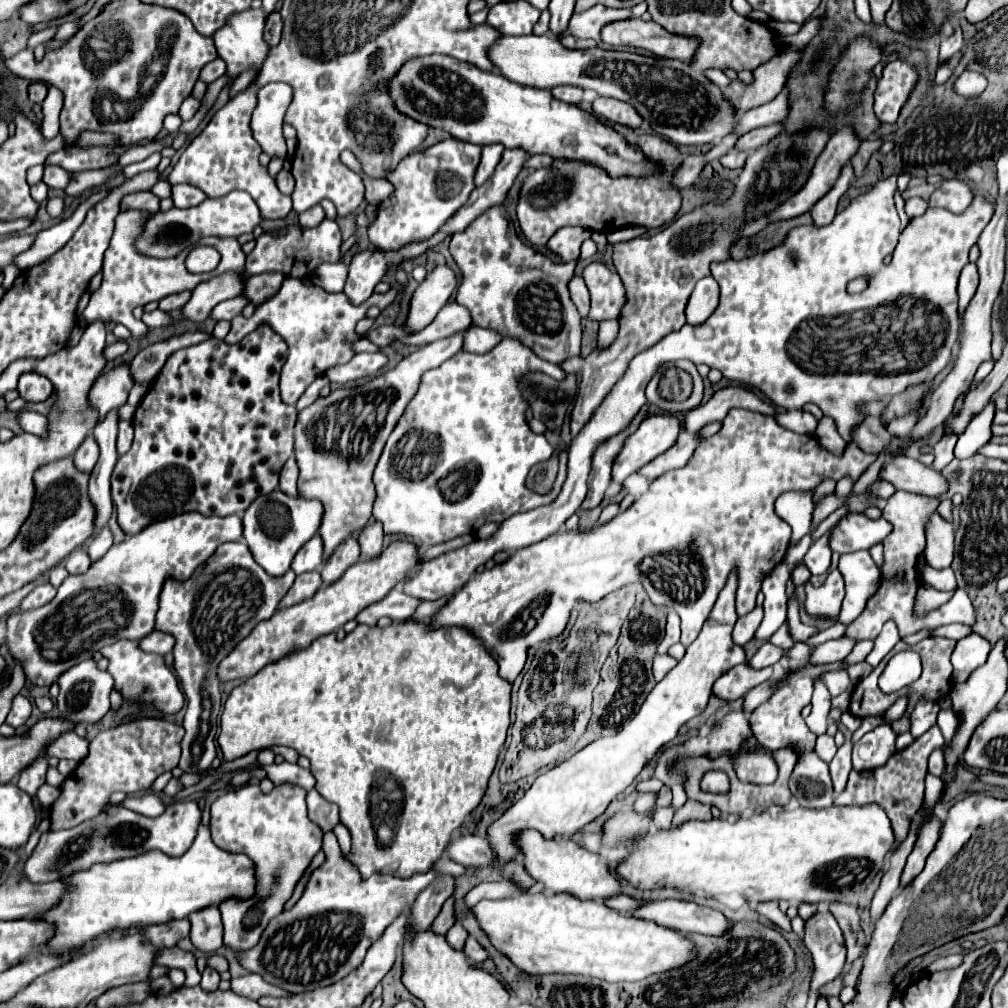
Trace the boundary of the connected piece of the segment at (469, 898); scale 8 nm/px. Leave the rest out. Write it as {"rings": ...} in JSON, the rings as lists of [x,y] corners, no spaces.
{"rings":[[[502,879],[498,883],[480,883],[466,895],[466,903],[470,907],[474,907],[482,899],[504,899],[504,897],[512,897],[516,893],[520,893],[520,889],[512,881],[506,881],[506,879]]]}

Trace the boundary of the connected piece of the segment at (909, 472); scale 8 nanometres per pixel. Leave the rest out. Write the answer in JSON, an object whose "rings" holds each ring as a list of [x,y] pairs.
{"rings":[[[906,455],[886,459],[878,477],[890,481],[896,489],[920,495],[924,493],[928,497],[938,497],[948,489],[948,483],[940,473]]]}

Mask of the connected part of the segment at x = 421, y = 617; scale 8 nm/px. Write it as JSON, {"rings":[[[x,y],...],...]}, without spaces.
{"rings":[[[444,597],[444,599],[440,599],[440,601],[424,601],[424,603],[420,603],[418,605],[418,611],[416,611],[416,615],[412,615],[410,619],[412,621],[426,621],[430,615],[434,615],[438,609],[440,609],[440,605],[444,605],[448,601],[448,597]]]}

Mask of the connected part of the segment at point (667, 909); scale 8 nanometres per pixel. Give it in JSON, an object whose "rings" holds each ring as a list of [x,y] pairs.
{"rings":[[[650,901],[630,913],[646,921],[656,921],[668,929],[680,929],[682,933],[702,933],[702,935],[720,935],[728,929],[728,919],[710,907],[696,905],[692,901]]]}

